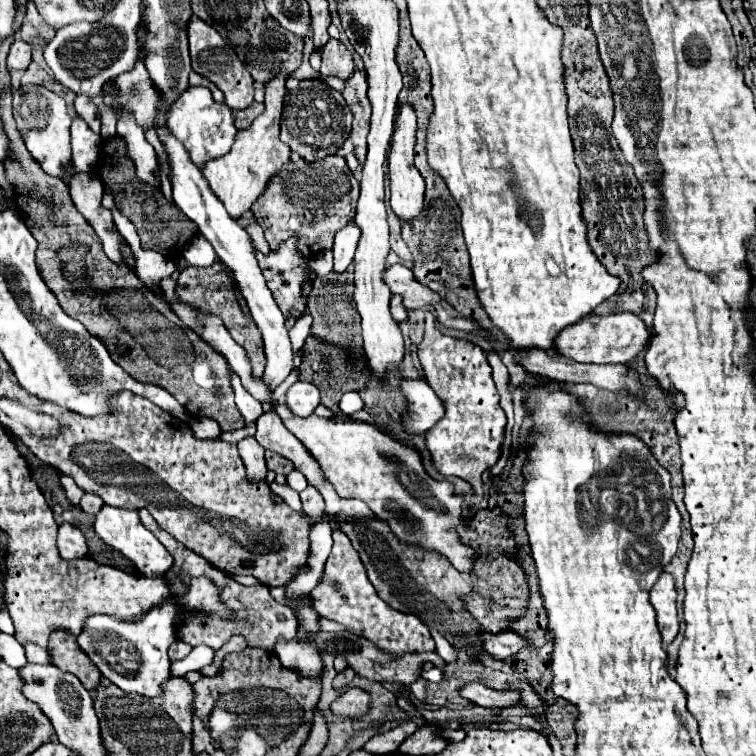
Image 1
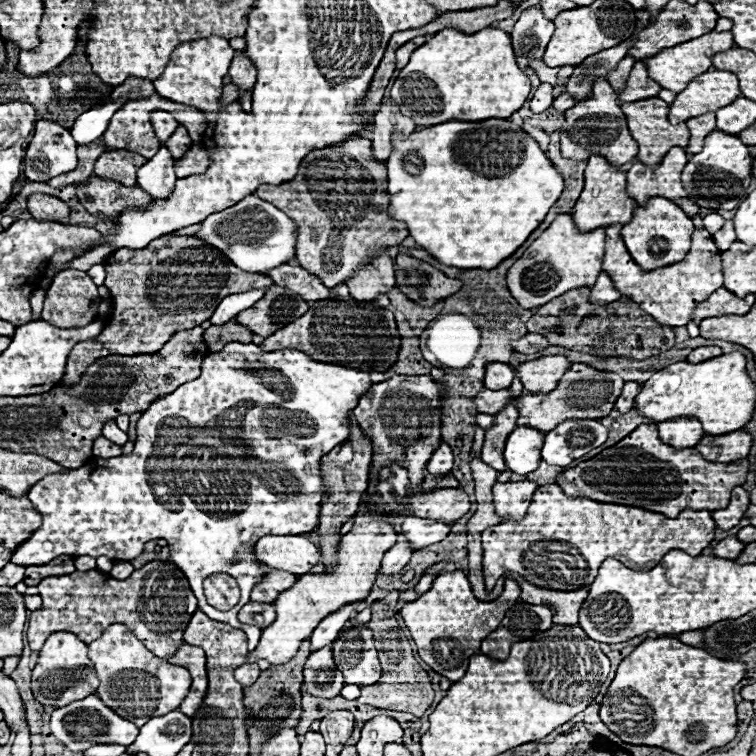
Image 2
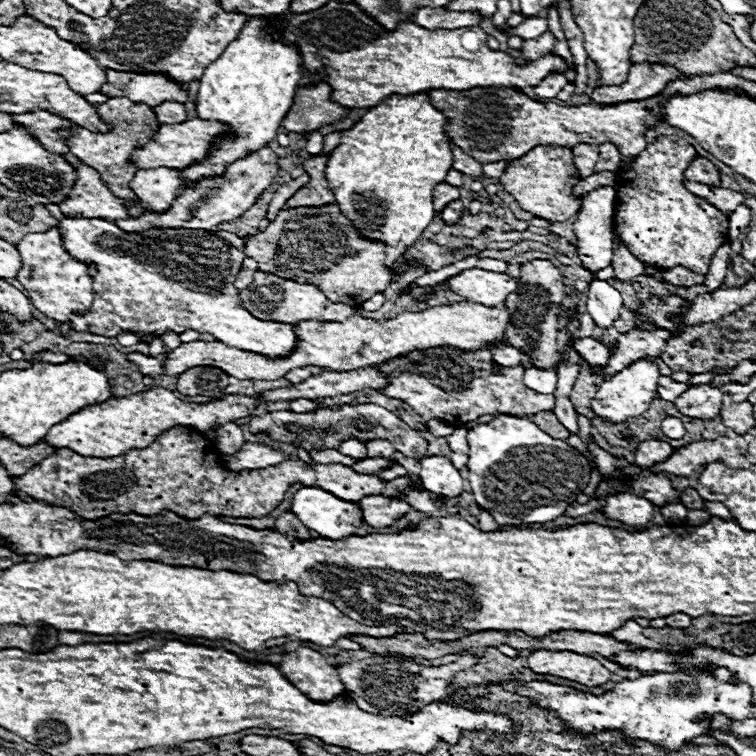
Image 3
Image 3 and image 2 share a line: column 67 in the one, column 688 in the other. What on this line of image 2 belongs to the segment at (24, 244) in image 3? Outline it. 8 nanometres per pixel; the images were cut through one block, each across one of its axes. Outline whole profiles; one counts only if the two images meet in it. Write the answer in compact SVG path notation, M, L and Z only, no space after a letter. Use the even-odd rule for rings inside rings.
M612 224L606 228L606 248L604 248L604 272L612 278L614 288L636 302L646 314L656 318L666 326L686 326L692 320L694 310L700 302L708 300L712 292L722 288L722 270L720 270L720 250L716 248L712 234L704 228L696 228L692 234L692 246L684 260L676 262L676 268L662 268L656 274L646 274L628 254L624 240L620 238L622 224Z

